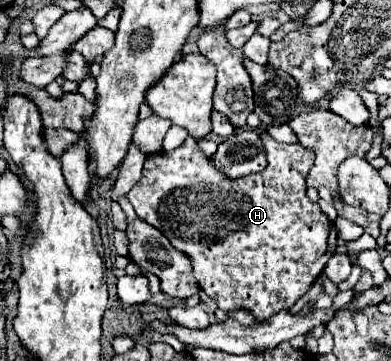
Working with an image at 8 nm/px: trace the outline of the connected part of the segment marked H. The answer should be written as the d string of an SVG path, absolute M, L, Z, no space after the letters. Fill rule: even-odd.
M262 131L260 137L268 157L268 167L262 173L230 179L212 165L198 147L198 141L188 137L184 145L170 153L160 151L148 155L142 179L126 195L140 219L160 229L178 251L190 257L200 289L212 297L220 309L246 309L256 321L264 321L278 311L288 311L318 279L334 255L338 241L334 223L322 213L320 205L306 195L306 175L314 165L314 153L300 143L278 143L266 131Z

